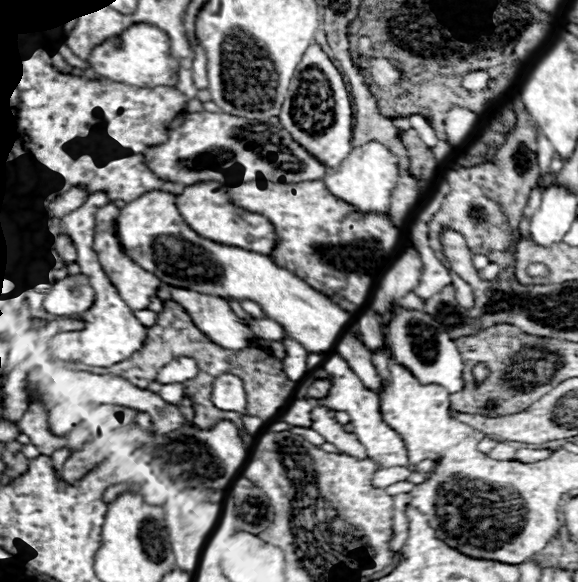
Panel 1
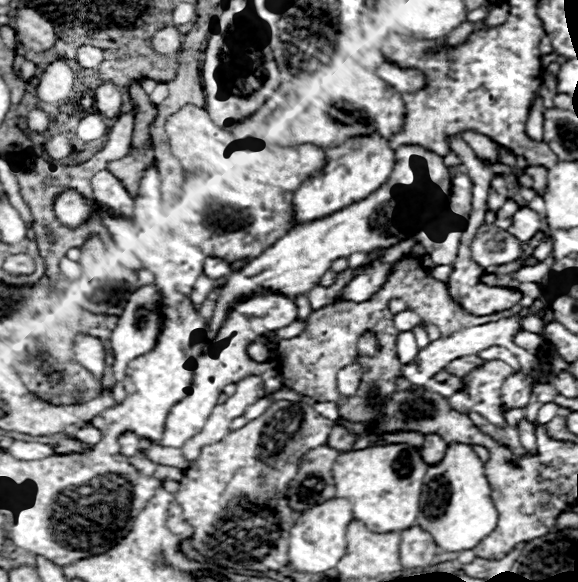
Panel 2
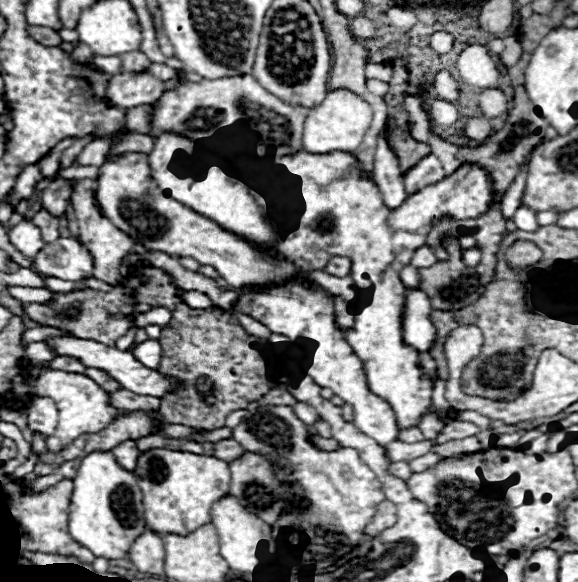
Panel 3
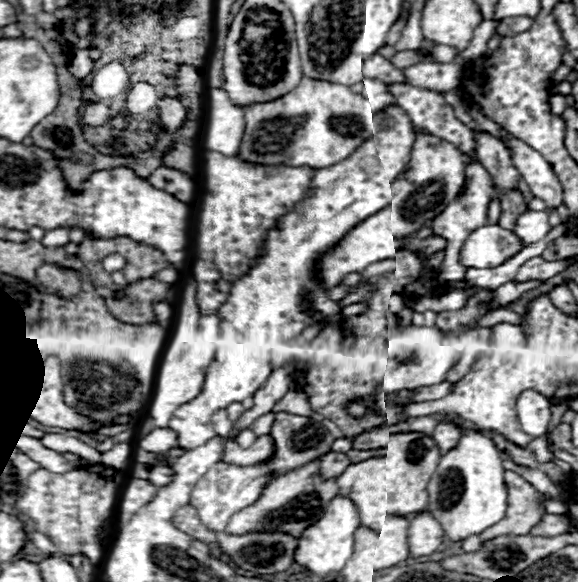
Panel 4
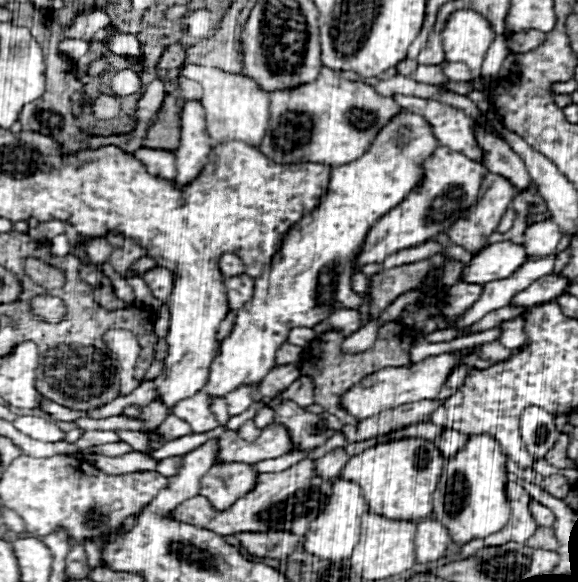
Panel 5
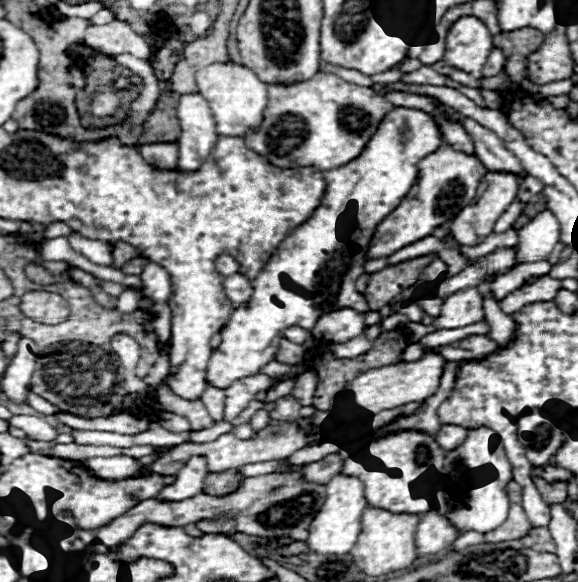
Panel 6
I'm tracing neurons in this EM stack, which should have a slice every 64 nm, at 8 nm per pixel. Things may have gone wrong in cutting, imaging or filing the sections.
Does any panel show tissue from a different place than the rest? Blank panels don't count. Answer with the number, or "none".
none

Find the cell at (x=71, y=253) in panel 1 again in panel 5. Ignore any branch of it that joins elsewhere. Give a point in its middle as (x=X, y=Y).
(x=500, y=160)

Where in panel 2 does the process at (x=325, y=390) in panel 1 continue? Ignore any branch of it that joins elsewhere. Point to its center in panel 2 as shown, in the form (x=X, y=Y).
(x=257, y=351)

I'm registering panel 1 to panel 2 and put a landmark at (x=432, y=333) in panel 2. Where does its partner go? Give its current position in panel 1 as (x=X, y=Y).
(x=158, y=381)

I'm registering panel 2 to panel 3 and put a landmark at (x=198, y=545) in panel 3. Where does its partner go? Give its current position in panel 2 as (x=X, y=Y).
(x=366, y=537)

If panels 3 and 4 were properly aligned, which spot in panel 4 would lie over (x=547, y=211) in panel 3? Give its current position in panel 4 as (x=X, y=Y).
(x=35, y=223)

